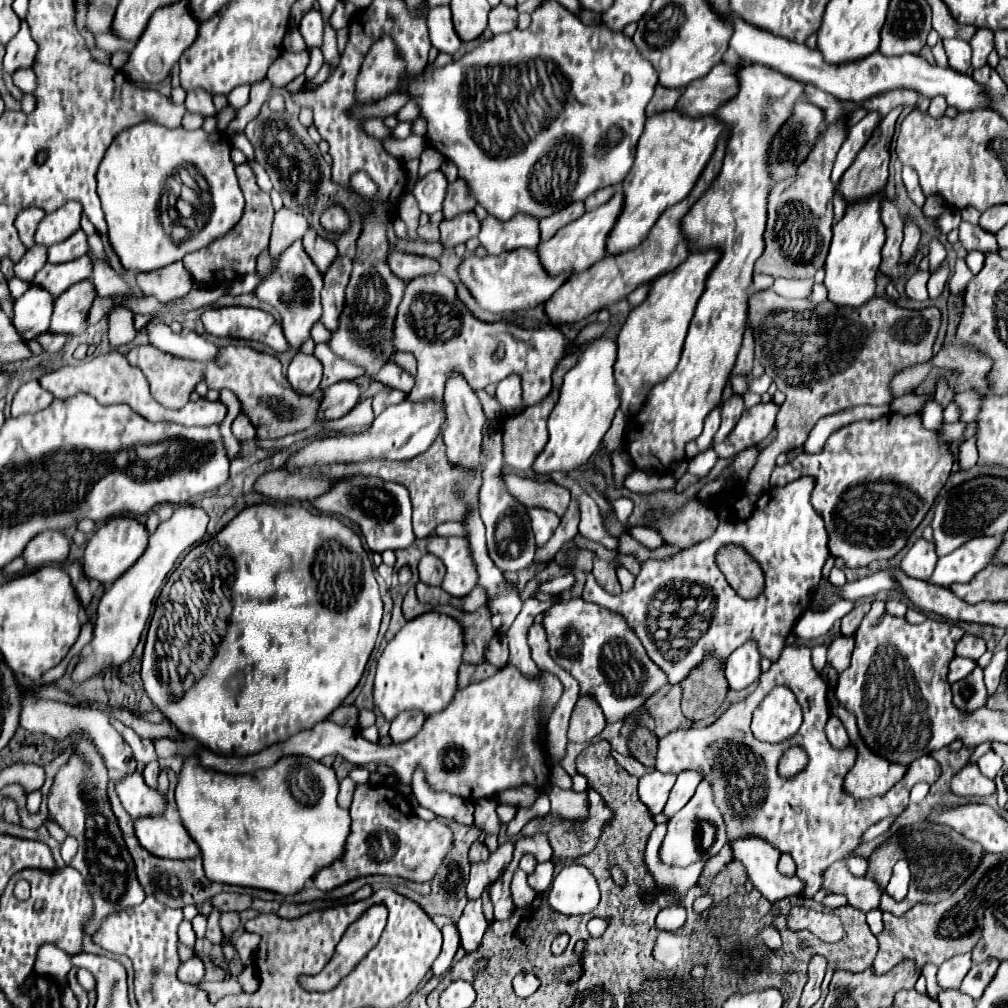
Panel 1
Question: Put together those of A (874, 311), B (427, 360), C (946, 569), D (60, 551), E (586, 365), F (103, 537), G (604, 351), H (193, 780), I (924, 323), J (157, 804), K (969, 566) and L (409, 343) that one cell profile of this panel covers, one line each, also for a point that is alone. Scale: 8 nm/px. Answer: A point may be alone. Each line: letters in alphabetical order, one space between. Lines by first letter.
A I
B L
C K
D
E G
F
H
J

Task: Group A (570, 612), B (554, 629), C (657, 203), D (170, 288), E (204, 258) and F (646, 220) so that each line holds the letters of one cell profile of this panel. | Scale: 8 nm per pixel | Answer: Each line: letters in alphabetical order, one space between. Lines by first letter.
A B
C F
D
E

